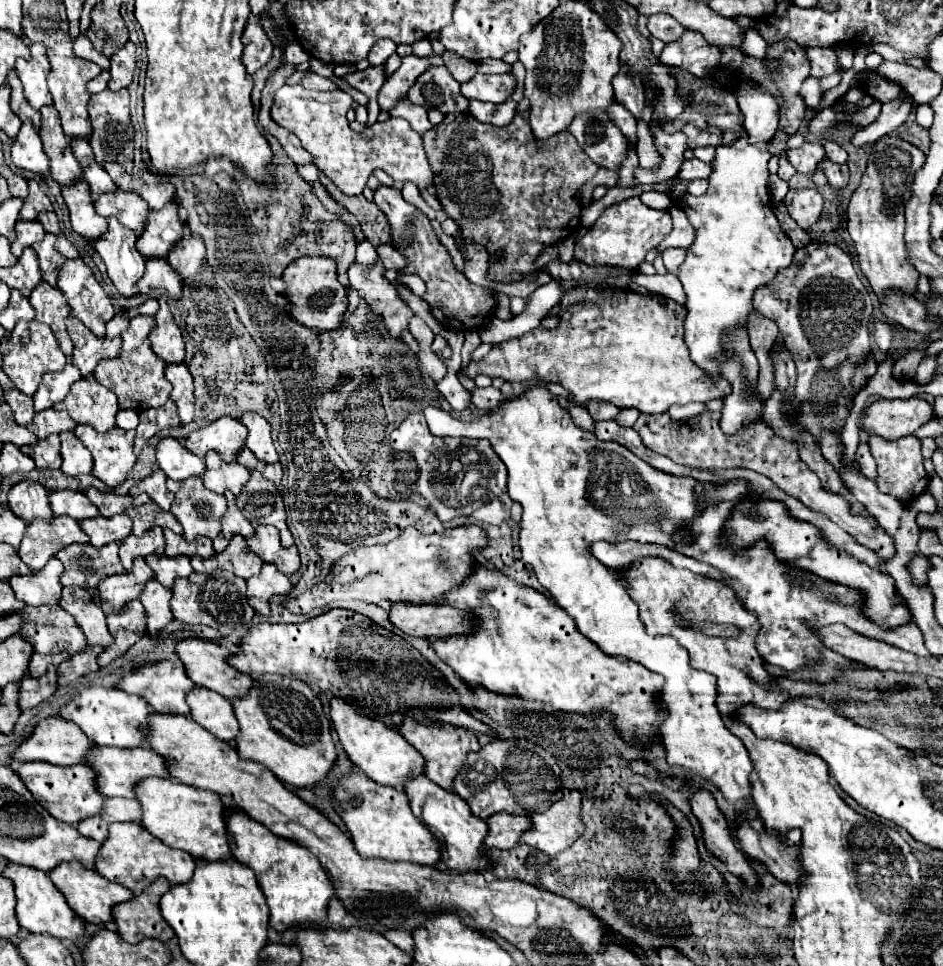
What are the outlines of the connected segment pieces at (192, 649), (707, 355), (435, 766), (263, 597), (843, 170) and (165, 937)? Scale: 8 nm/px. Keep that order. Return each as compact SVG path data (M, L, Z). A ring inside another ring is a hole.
M186 638L182 642L176 644L176 654L178 658L182 660L184 664L184 670L188 674L188 678L196 684L196 686L202 686L202 688L208 688L208 690L214 690L218 694L222 694L224 698L228 700L234 700L238 696L244 696L248 692L248 688L252 686L252 678L234 670L226 658L230 656L230 650L226 650L224 646L220 644L214 644L210 640L204 640L204 638Z
M734 114L710 116L708 122L724 132L724 140L722 146L716 148L714 170L706 194L696 198L682 196L682 200L678 200L678 206L696 228L696 240L688 248L678 278L688 296L684 340L690 348L692 360L700 368L712 378L726 378L732 384L732 394L724 398L720 428L726 434L736 434L744 420L762 418L764 402L754 396L756 386L748 388L744 384L742 366L732 360L730 352L722 346L722 332L734 328L740 320L748 320L748 312L754 308L754 290L770 282L778 270L790 266L796 248L772 212L768 194L770 152L766 144L748 144L746 132L738 124L740 118ZM718 354L726 354L728 360L718 362Z
M410 716L404 718L404 722L398 726L400 734L424 756L424 776L428 780L432 780L434 784L438 784L444 790L452 790L452 782L458 774L458 770L462 768L466 754L480 750L478 738L472 730L464 730L464 728L456 728L452 724L440 724L440 722L418 722Z
M266 562L262 566L262 572L258 576L254 576L254 578L248 578L246 584L248 584L248 592L246 592L248 604L258 614L264 614L264 616L270 614L268 598L272 594L288 594L290 588L292 588L288 576L280 574L272 562Z
M822 160L822 162L820 162L820 168L824 170L830 188L842 190L842 188L848 186L850 172L848 172L848 166L846 166L846 164L840 166L840 164L834 164L834 162L830 162L830 160Z
M154 880L140 896L116 904L112 908L112 918L116 924L116 932L126 942L140 942L144 938L156 938L160 942L168 942L174 938L174 930L164 922L160 914L160 898L170 888L168 880Z

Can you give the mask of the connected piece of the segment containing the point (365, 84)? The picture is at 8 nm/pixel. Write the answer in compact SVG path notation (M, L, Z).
M370 66L362 72L354 72L348 74L346 78L342 78L344 82L348 82L352 88L360 90L362 94L368 96L370 105L367 105L368 121L366 126L371 126L377 122L380 107L377 102L378 90L382 88L384 80L386 80L386 70L382 66Z

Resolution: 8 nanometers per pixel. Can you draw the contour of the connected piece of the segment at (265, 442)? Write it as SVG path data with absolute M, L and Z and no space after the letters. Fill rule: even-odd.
M248 412L240 416L240 422L248 428L248 440L246 446L258 456L262 462L278 462L278 452L272 444L270 436L270 424L256 412Z

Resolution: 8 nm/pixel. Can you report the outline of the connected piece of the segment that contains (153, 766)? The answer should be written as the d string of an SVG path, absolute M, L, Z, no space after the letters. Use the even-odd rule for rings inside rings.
M94 744L90 756L86 756L86 764L96 774L98 792L106 798L122 796L122 798L134 798L134 786L148 778L148 776L162 776L168 778L168 766L162 756L158 756L152 748L102 748Z

